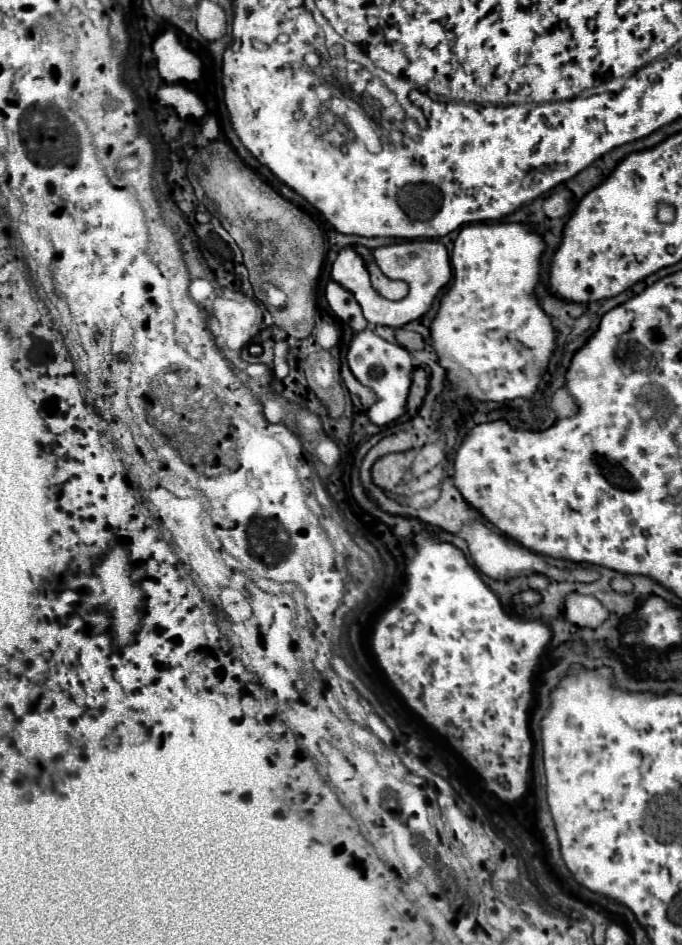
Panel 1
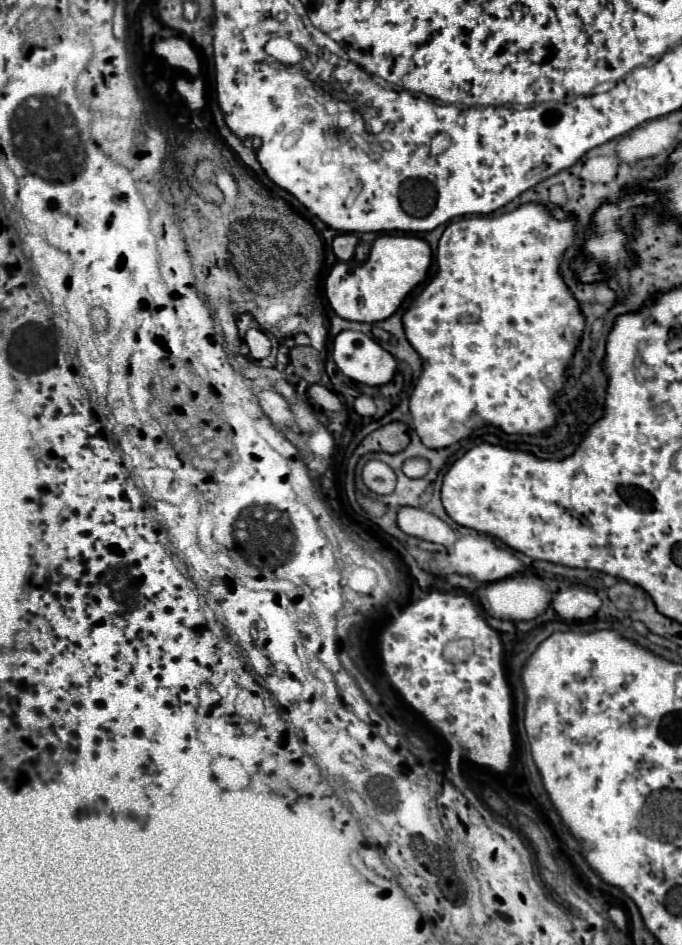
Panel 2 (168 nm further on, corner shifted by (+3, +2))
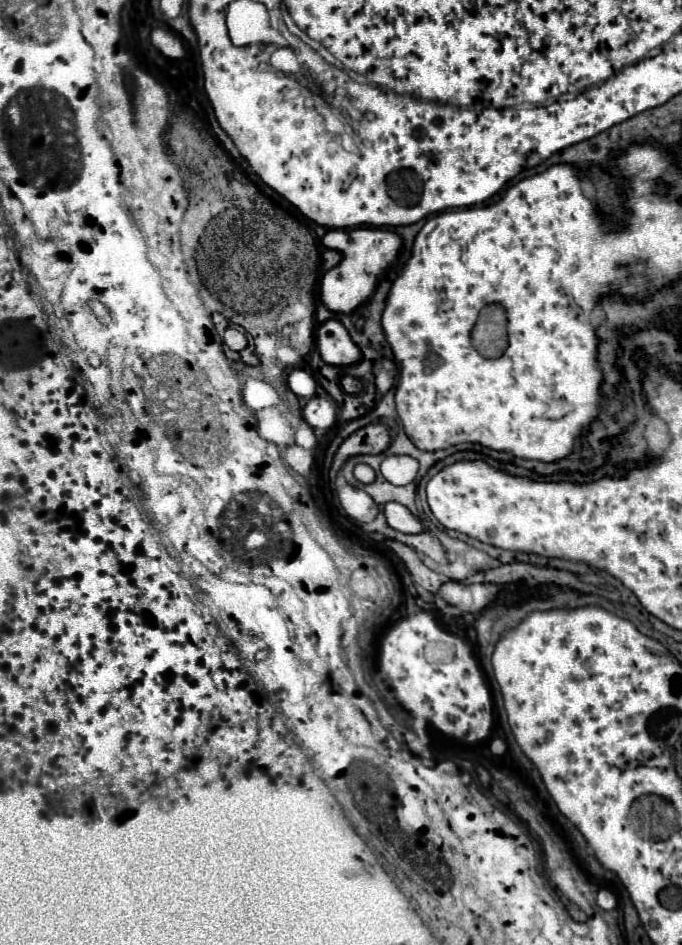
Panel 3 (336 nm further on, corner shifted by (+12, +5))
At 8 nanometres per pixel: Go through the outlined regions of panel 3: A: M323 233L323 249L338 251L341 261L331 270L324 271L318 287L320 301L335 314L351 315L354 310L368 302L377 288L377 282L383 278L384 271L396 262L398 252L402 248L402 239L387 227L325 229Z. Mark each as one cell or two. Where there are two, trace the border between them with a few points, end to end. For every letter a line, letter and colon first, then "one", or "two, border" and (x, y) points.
A: one

